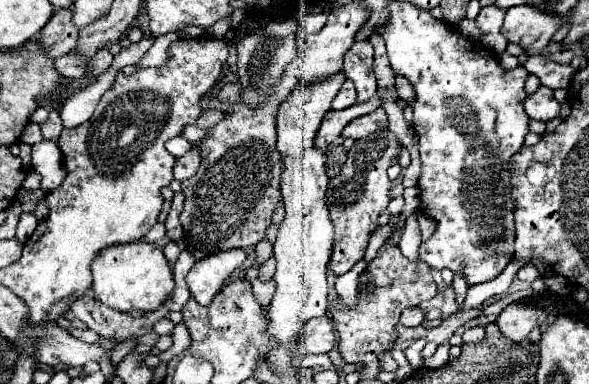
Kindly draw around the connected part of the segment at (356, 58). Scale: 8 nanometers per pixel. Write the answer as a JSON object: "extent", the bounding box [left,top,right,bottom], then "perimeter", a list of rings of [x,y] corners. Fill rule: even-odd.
{"extent":[343,39,377,101],"perimeter":[[[367,39],[357,41],[349,53],[345,53],[343,75],[355,83],[357,101],[367,101],[375,95],[377,81],[373,75],[373,47]]]}

